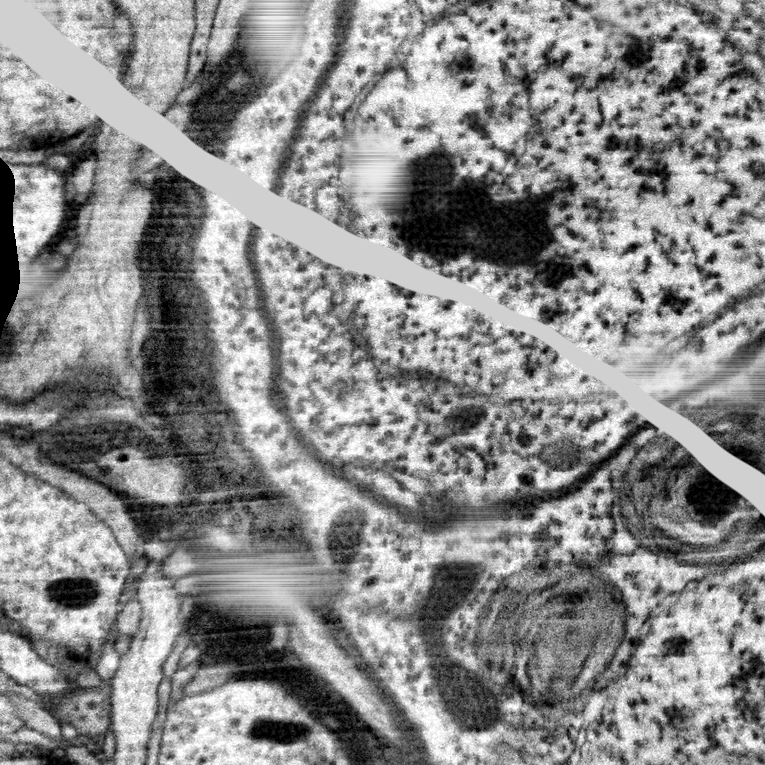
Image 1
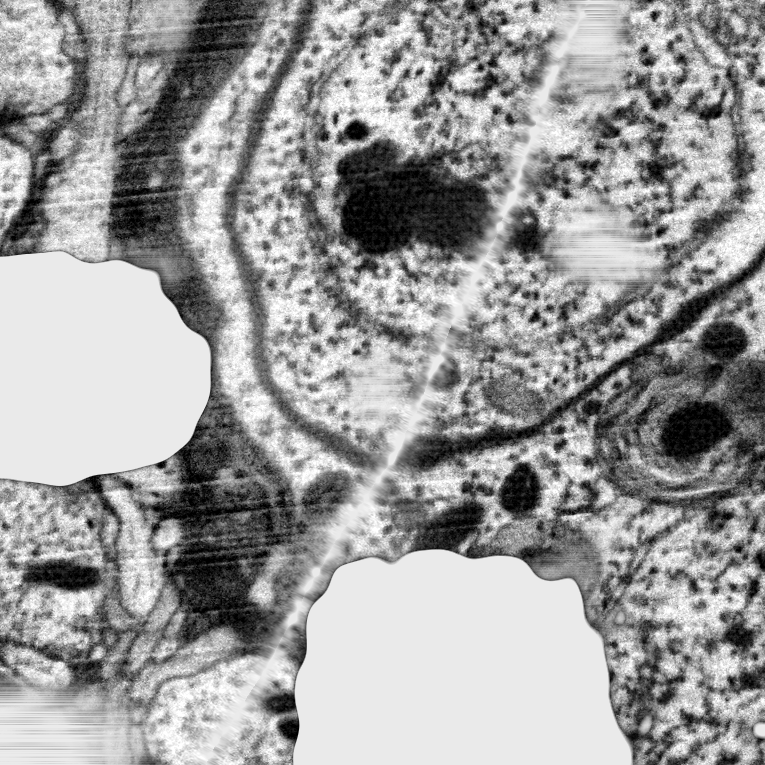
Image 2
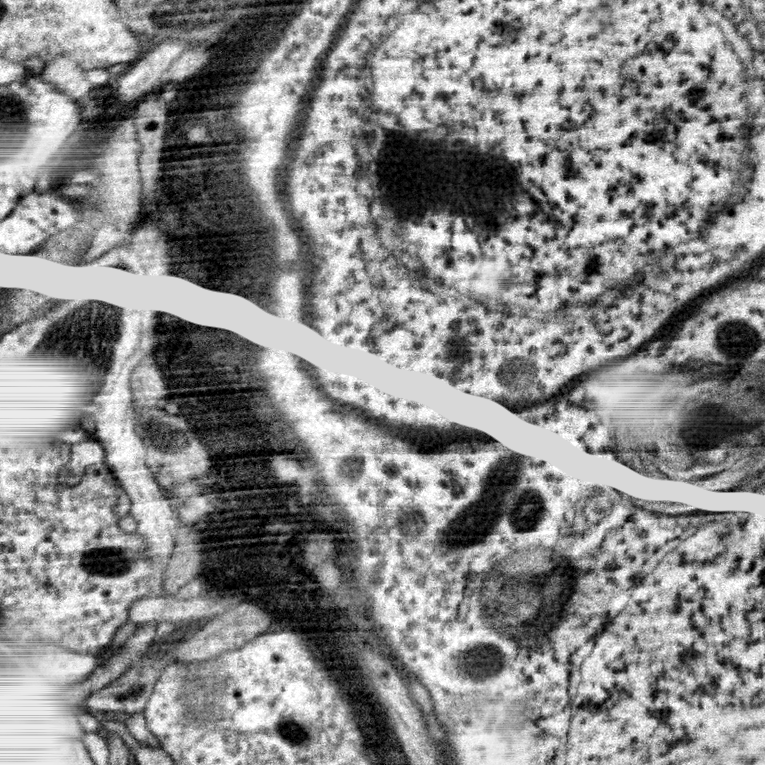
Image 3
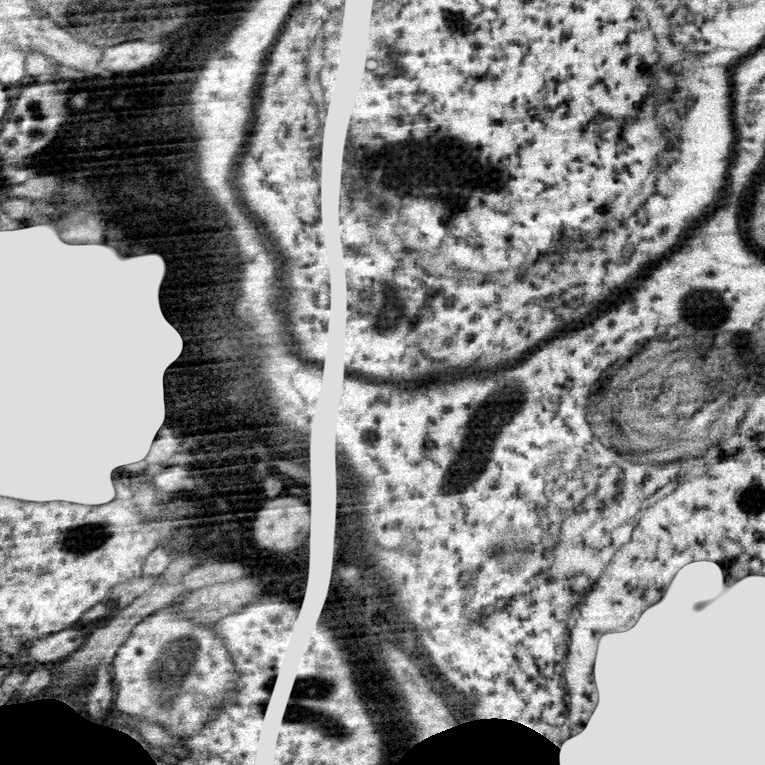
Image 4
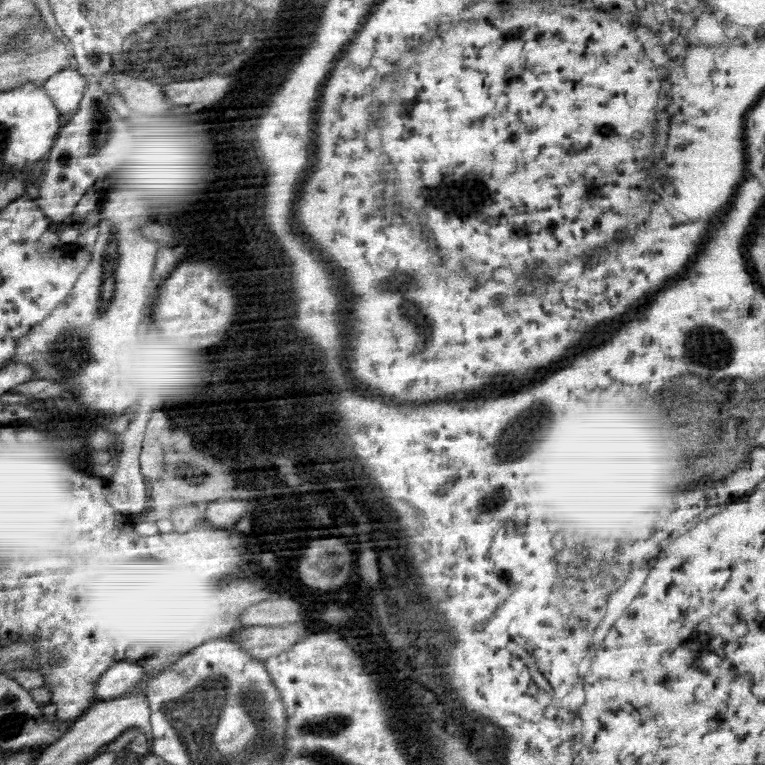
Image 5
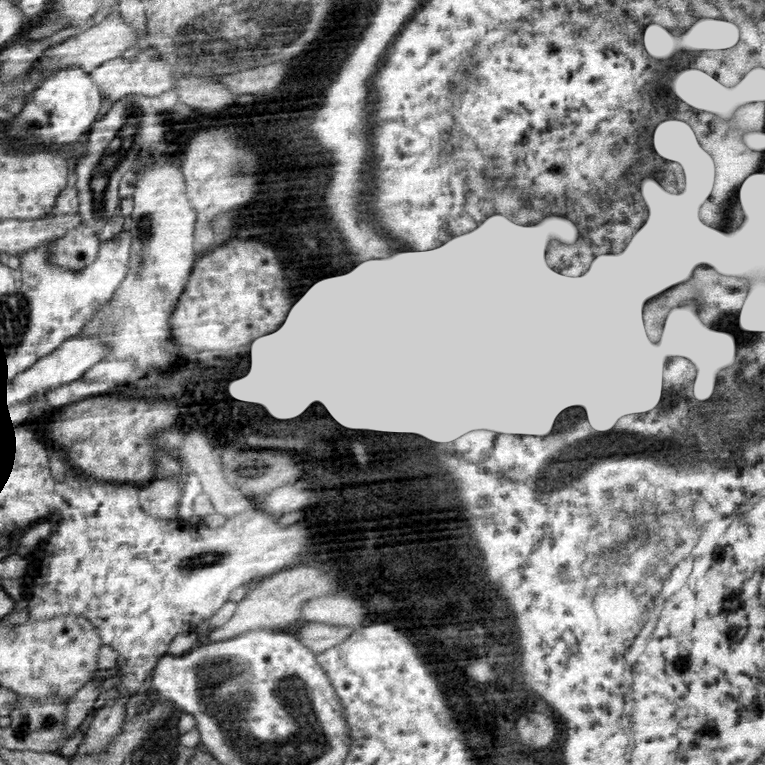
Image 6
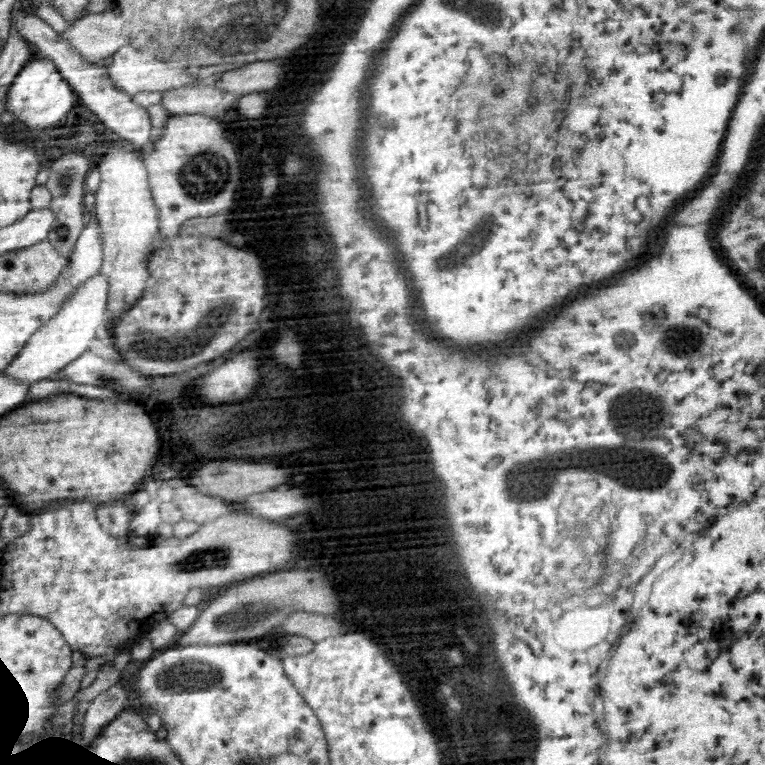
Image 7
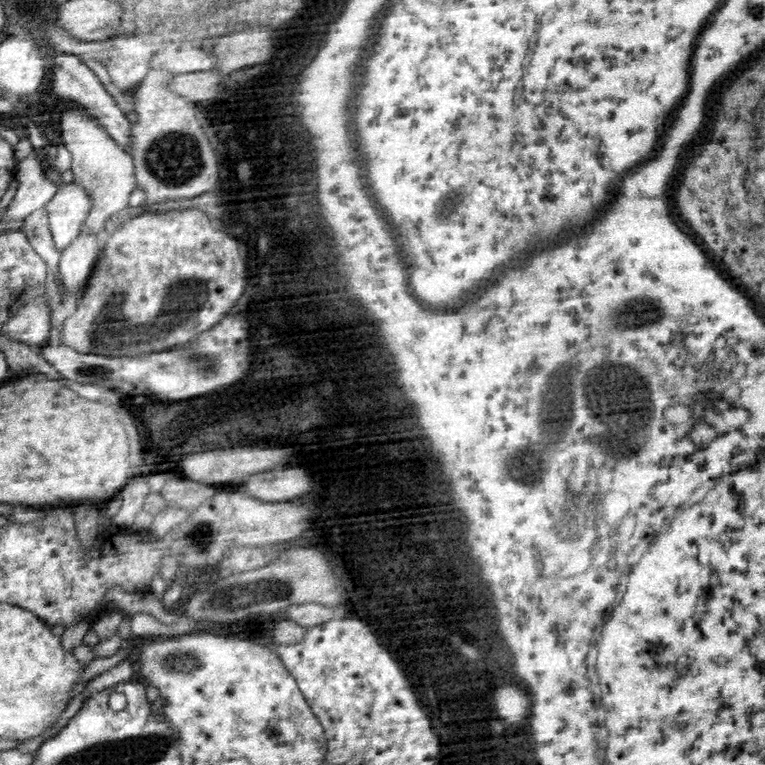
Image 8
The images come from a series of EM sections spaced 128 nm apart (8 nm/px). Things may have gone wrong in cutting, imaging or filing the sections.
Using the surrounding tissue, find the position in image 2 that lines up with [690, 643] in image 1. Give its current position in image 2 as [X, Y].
[678, 575]

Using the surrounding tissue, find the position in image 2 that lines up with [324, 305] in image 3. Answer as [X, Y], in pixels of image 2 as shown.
[297, 344]

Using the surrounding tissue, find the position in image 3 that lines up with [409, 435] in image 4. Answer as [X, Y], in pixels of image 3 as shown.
[432, 472]

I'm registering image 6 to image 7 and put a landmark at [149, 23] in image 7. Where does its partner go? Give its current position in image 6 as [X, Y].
[183, 17]

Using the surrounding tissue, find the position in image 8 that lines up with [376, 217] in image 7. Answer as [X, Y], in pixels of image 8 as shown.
[346, 197]

